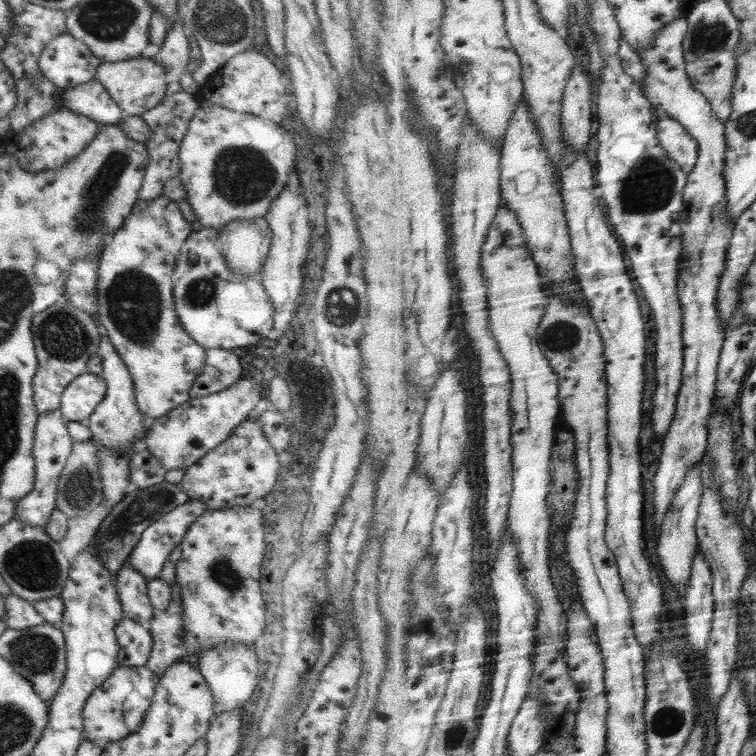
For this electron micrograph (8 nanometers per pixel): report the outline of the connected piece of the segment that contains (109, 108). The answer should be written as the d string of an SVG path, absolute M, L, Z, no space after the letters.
M95 78L86 84L60 91L58 102L72 112L104 125L115 124L124 115L124 111Z

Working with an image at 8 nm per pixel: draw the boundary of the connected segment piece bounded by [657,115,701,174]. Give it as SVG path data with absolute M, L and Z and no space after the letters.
M664 115L657 124L660 144L669 155L680 164L682 170L690 173L696 168L701 144L691 134L685 124Z

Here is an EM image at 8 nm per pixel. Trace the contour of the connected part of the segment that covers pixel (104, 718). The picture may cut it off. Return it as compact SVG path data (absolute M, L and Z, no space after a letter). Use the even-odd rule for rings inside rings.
M119 666L98 687L90 693L83 708L83 739L88 739L104 748L106 744L126 738L141 724L150 708L155 686L159 681L154 671L144 666Z

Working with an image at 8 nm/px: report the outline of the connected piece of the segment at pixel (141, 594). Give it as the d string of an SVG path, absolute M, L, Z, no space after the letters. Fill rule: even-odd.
M128 562L117 572L114 585L123 610L124 618L147 624L153 617L155 608L147 593L148 578L134 571Z

